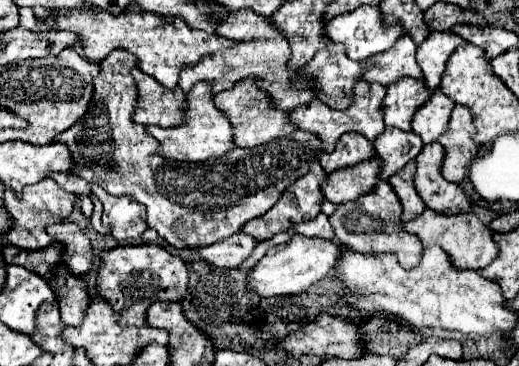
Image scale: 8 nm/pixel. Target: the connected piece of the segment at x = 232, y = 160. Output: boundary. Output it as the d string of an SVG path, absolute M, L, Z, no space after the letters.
M115 50L115 54L109 54L103 62L99 62L101 72L99 72L97 78L93 78L93 96L91 96L91 102L89 102L89 108L87 108L85 116L83 116L79 122L75 122L71 128L67 128L63 134L59 134L59 138L55 138L55 142L65 144L65 146L69 148L69 152L71 152L73 168L69 170L69 174L79 176L79 178L83 178L83 180L87 180L87 182L93 182L93 184L97 182L97 184L99 184L105 192L109 192L109 194L125 194L125 196L133 198L135 202L143 204L143 206L147 208L147 226L153 228L153 230L157 230L157 234L159 234L163 240L167 240L173 248L203 248L203 246L209 246L209 244L213 244L213 242L217 242L217 240L223 240L223 238L227 238L227 236L231 236L231 234L237 234L251 218L259 218L259 216L263 216L269 208L273 208L273 204L281 198L283 190L285 190L287 186L291 186L291 182L295 182L297 178L301 178L303 174L307 174L309 162L311 162L313 158L317 158L317 152L321 152L321 142L319 142L319 138L315 138L313 134L307 134L307 132L303 132L303 130L295 130L293 134L283 136L283 138L277 138L277 140L273 140L273 142L267 142L267 144L261 144L261 146L255 146L255 148L235 148L235 150L227 152L225 156L209 158L209 160L203 160L203 162L179 162L179 160L159 158L159 156L153 154L153 150L157 148L157 144L155 144L155 140L145 132L145 126L139 126L139 124L133 124L133 122L131 122L131 114L133 114L133 110L135 110L135 80L131 78L131 70L133 70L135 66L137 66L135 56L133 56L133 54L127 54L127 50Z

